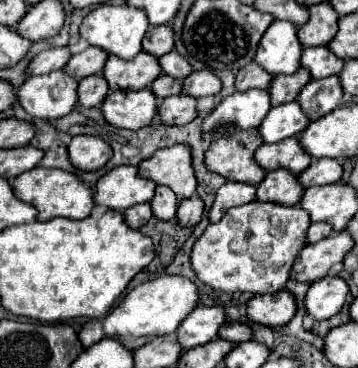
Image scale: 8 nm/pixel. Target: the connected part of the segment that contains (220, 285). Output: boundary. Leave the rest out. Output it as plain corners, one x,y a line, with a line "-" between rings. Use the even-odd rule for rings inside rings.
252,201
232,207
218,221
208,225
192,249
192,269
200,281
216,291
234,293
244,287
284,287
296,255
306,245
310,215
302,207

